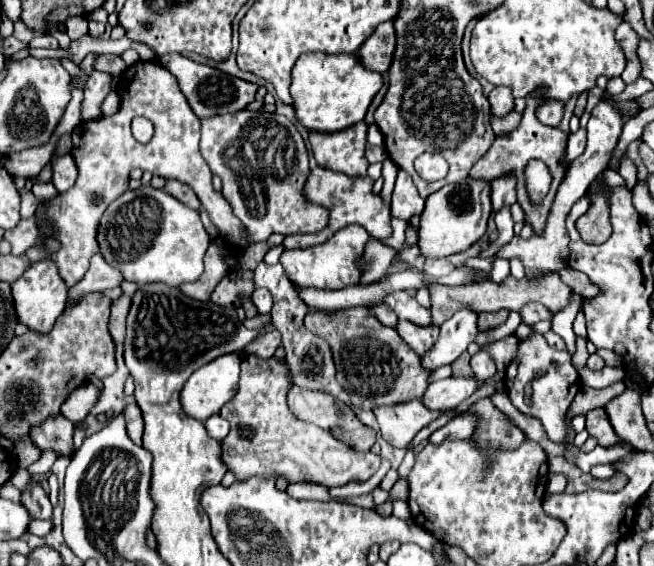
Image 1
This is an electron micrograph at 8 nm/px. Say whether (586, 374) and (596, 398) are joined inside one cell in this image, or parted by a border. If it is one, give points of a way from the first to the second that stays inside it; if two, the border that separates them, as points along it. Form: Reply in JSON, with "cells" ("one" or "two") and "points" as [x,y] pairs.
{"cells":"two","points":[[582,384],[588,385],[589,387],[595,389],[605,389],[605,387],[610,387],[611,385],[614,385],[618,382],[627,382]]}

